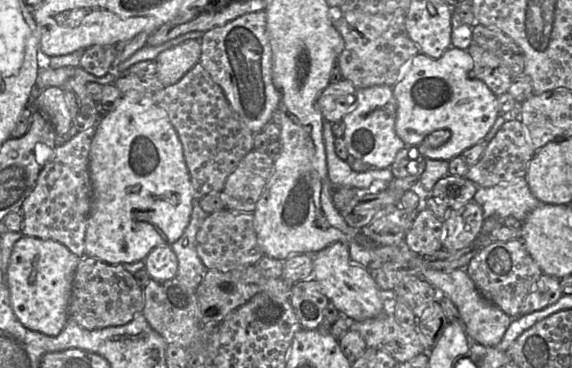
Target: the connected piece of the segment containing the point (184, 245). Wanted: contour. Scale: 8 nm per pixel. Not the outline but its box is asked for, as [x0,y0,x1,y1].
[169,198,208,289]

